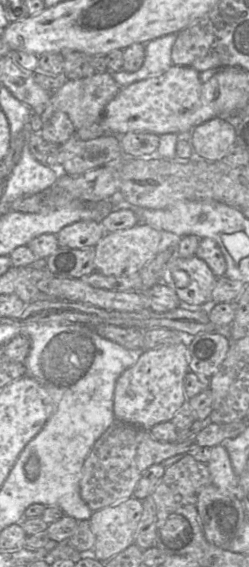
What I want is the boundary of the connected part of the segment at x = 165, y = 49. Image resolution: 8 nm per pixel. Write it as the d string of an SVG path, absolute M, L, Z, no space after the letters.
M169 34L146 43L145 60L142 67L135 72L120 71L112 73L114 80L125 87L137 81L156 77L173 66L171 51L177 34Z

